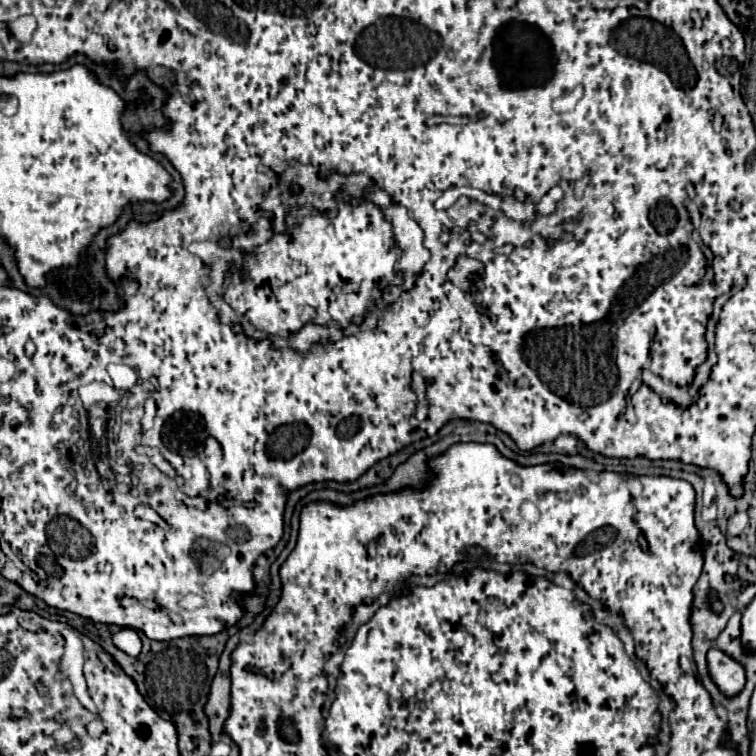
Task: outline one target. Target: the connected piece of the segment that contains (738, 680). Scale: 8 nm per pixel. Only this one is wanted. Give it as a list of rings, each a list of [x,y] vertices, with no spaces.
[[[720,649],[708,651],[708,671],[722,695],[738,695],[744,689],[746,675],[742,665],[732,657],[726,657]]]

